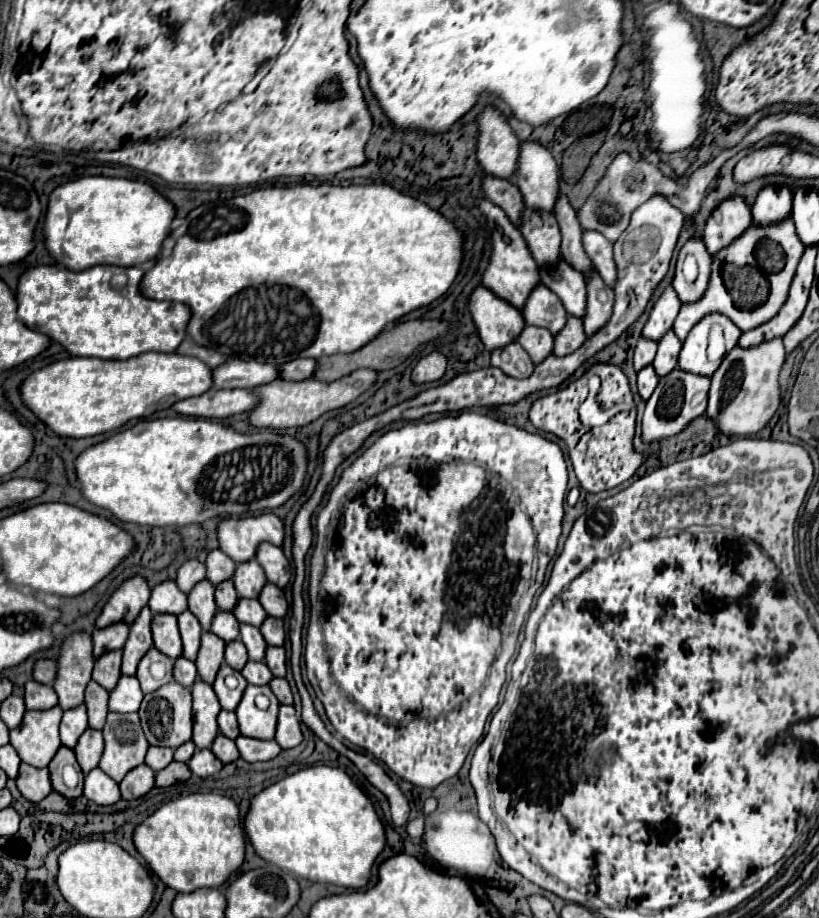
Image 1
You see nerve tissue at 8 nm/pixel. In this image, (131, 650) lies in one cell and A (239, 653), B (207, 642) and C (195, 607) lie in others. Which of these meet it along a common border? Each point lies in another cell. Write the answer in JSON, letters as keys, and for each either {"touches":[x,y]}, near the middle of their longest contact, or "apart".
{"A":"apart","B":"apart","C":"apart"}

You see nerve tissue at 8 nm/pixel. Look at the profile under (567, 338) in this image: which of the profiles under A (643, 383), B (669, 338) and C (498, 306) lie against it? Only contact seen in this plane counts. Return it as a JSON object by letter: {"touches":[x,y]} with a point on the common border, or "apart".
{"A":"apart","B":"apart","C":"apart"}

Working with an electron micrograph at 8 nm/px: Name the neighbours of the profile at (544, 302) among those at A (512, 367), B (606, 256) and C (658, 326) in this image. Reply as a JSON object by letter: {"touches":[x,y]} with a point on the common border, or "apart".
{"A":"apart","B":"apart","C":"apart"}

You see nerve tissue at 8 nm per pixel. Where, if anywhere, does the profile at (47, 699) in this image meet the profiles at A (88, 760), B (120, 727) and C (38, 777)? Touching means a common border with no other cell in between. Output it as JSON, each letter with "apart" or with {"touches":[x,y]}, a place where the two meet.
{"A":"apart","B":"apart","C":"apart"}

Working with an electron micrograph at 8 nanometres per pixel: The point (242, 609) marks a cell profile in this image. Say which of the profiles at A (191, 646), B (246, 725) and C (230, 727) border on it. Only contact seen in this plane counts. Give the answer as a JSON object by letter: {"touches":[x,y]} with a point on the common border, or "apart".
{"A":"apart","B":"apart","C":"apart"}

